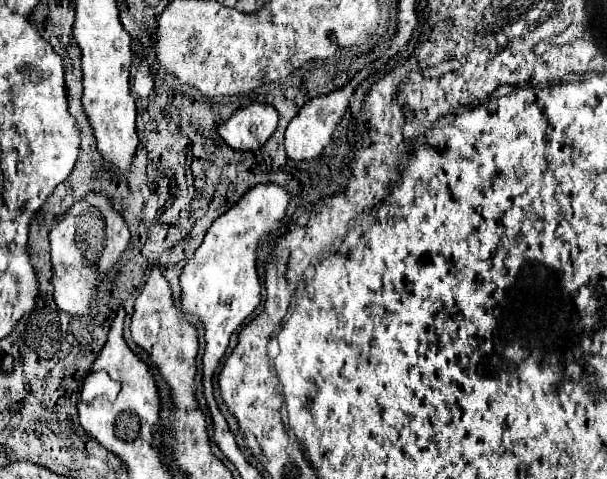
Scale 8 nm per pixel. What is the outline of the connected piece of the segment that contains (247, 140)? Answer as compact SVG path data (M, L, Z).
M251 103L235 111L219 127L221 139L239 151L259 149L277 129L277 111L267 103Z

